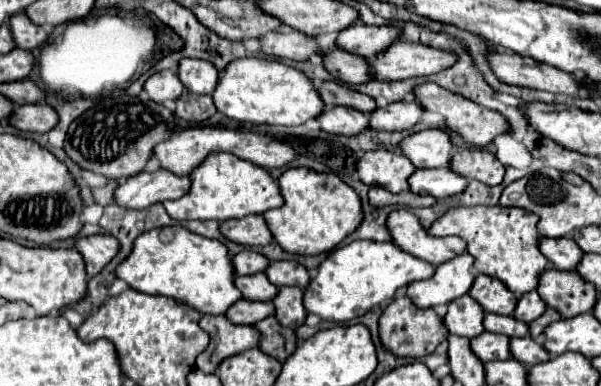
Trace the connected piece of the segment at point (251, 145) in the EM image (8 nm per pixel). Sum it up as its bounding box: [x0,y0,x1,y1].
[155,128,297,176]

